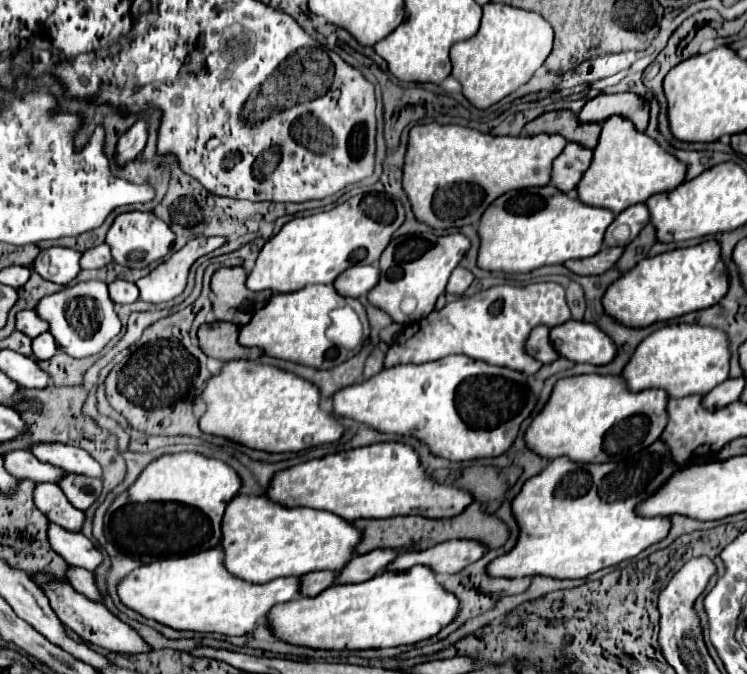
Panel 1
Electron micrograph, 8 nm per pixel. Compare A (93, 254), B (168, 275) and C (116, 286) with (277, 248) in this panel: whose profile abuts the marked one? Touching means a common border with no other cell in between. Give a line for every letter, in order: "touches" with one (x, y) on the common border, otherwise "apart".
A: apart
B: apart
C: apart

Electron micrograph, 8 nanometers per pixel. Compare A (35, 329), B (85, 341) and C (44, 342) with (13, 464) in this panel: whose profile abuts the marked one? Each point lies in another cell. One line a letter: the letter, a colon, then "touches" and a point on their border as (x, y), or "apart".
A: apart
B: apart
C: apart

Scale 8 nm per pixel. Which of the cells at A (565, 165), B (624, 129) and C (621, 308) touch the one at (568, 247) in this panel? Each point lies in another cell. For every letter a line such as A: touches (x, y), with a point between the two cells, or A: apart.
A: touches (560, 190)
B: touches (594, 206)
C: apart

